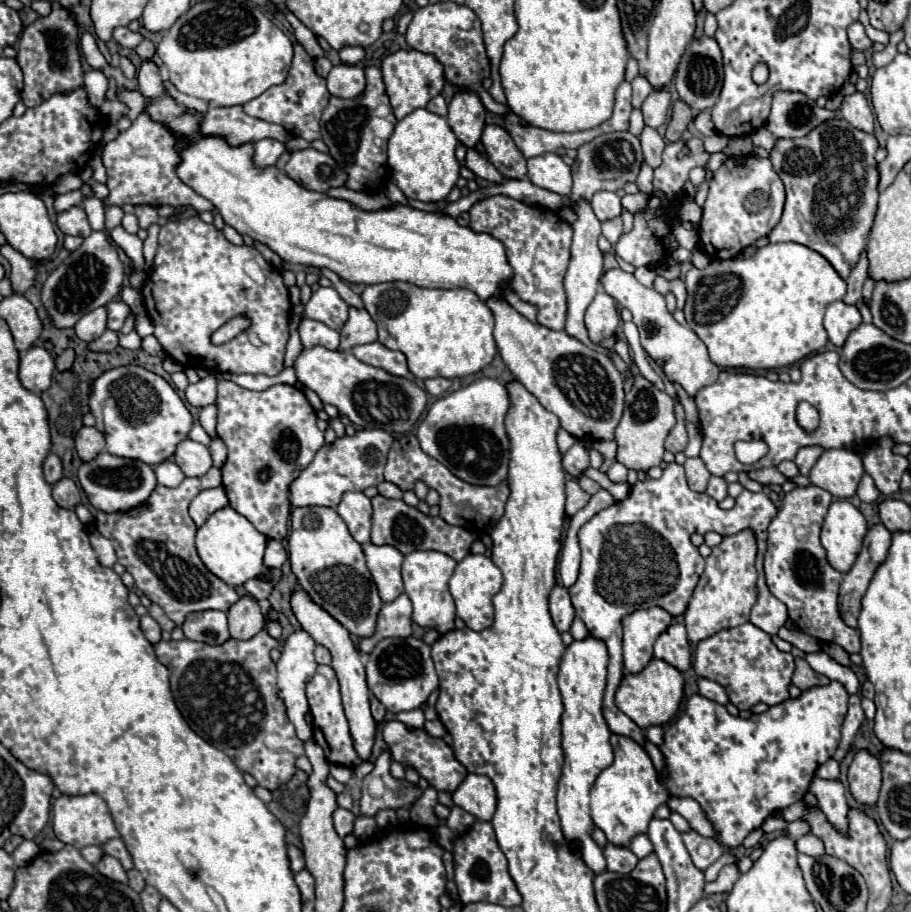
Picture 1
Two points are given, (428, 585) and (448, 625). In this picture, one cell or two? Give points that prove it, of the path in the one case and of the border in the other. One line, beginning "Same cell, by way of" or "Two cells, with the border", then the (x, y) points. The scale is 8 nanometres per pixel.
Same cell, by way of (429, 602), (444, 617)

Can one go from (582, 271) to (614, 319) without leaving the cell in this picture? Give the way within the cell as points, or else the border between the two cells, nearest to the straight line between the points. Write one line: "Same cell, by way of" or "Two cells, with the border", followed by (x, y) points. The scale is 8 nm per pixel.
Two cells, with the border (594, 344), (588, 337), (584, 317), (588, 305), (594, 300), (596, 293), (600, 289)

